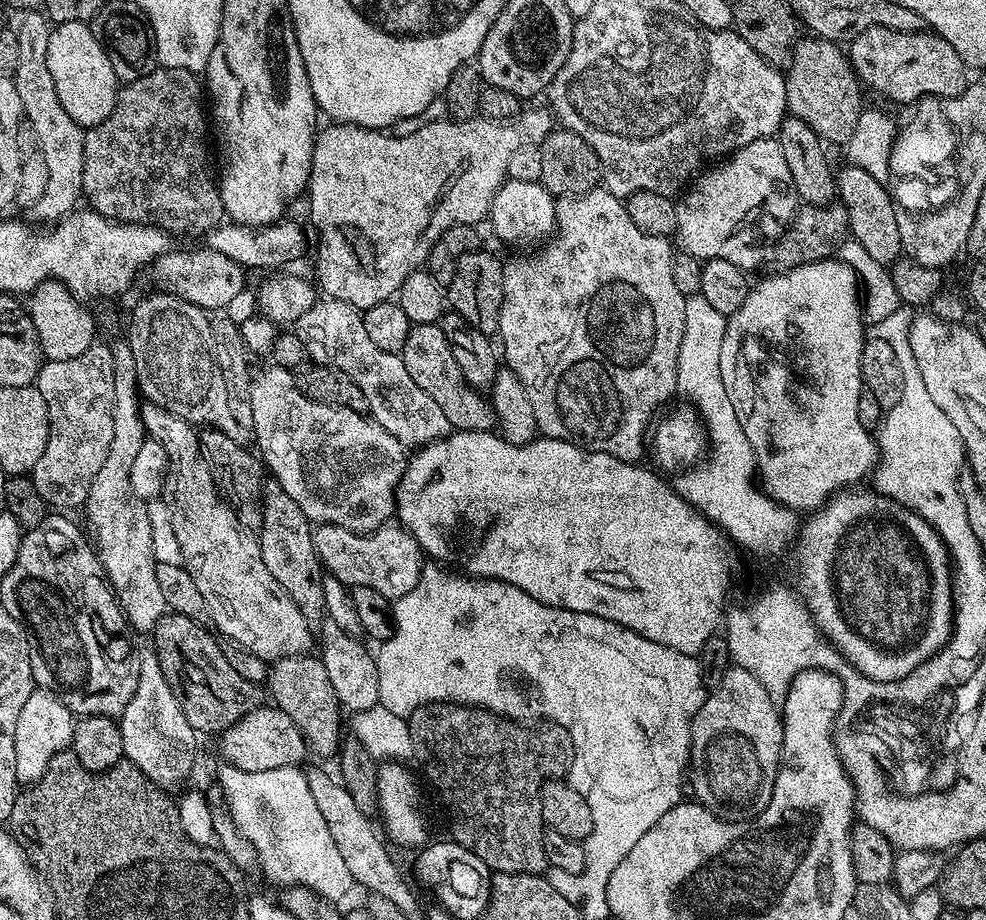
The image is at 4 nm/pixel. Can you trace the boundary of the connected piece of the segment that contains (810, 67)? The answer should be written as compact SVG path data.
M811 34L805 37L805 40L804 37L797 39L792 45L792 73L784 76L788 112L806 122L806 126L810 126L810 130L814 130L829 145L847 145L850 134L854 134L854 126L858 126L862 111L860 78L839 43Z

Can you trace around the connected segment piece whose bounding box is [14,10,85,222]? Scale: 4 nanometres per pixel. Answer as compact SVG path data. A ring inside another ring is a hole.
M28 10L23 13L20 25L14 28L18 38L18 66L14 73L18 98L24 107L24 120L38 134L42 146L42 158L46 158L46 190L42 198L30 209L40 222L63 220L77 211L81 203L84 187L82 186L82 162L84 161L84 133L70 114L58 102L58 90L54 90L54 78L46 67L46 42L50 31L50 21L43 11Z

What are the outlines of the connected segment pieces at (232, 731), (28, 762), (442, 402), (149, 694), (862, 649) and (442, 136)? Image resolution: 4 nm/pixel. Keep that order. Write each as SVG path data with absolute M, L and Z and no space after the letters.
M261 706L246 714L234 726L219 733L220 752L229 764L238 766L240 770L261 772L262 770L278 770L279 768L294 768L303 765L304 755L309 755L308 743L300 733L300 728L294 726L290 714L275 706Z
M33 687L30 698L22 706L22 714L18 714L18 726L14 726L14 766L21 785L31 786L46 774L50 758L71 745L75 725L72 712L56 695L45 688Z
M439 323L414 324L406 338L403 350L404 365L410 378L438 402L442 414L446 414L449 429L458 432L491 432L497 427L495 410L487 399L484 400L479 391L471 388L462 378L462 370L458 362L454 362L454 354L446 334L440 329Z
M155 651L139 653L140 673L134 694L126 706L126 710L118 723L122 730L122 746L124 754L150 782L154 782L165 792L175 793L175 788L187 778L196 764L196 740L198 734L186 722L186 714L182 714L182 706L170 686L166 676L162 674L162 666L158 662Z
M853 486L843 492L837 492L827 503L832 508L844 508L844 516L836 516L836 540L828 540L828 604L812 604L812 580L798 580L799 596L808 608L813 623L817 626L822 625L829 643L844 656L845 661L853 665L859 675L868 676L869 679L878 682L894 682L898 678L906 678L906 674L918 670L918 666L922 666L931 656L937 656L943 648L947 648L948 640L952 636L954 569L950 563L948 548L935 528L920 515L908 508L900 507L891 497L881 495L875 490L867 492L864 486Z
M525 107L520 115L515 116L512 120L485 120L483 118L453 120L445 118L429 124L421 123L420 128L406 133L405 136L388 136L392 134L375 128L363 128L357 124L332 122L327 126L329 128L321 127L316 133L314 150L312 151L312 169L308 175L306 189L308 216L312 219L313 226L320 231L316 236L316 276L314 275L314 280L319 291L325 297L341 300L350 306L363 310L393 299L399 293L402 282L406 282L406 278L410 278L410 274L421 271L425 267L434 242L438 242L440 235L446 230L450 230L450 226L458 226L459 224L474 226L479 220L485 219L491 213L494 194L500 189L501 184L508 179L510 157L514 155L514 150L522 150L522 146L530 146L531 144L540 145L553 132L554 117L547 107Z

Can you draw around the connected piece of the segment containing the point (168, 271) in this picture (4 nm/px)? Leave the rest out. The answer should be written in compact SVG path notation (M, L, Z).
M204 246L202 250L169 249L151 265L151 272L167 293L181 297L207 312L223 311L238 293L245 289L243 265L234 263L224 254Z

